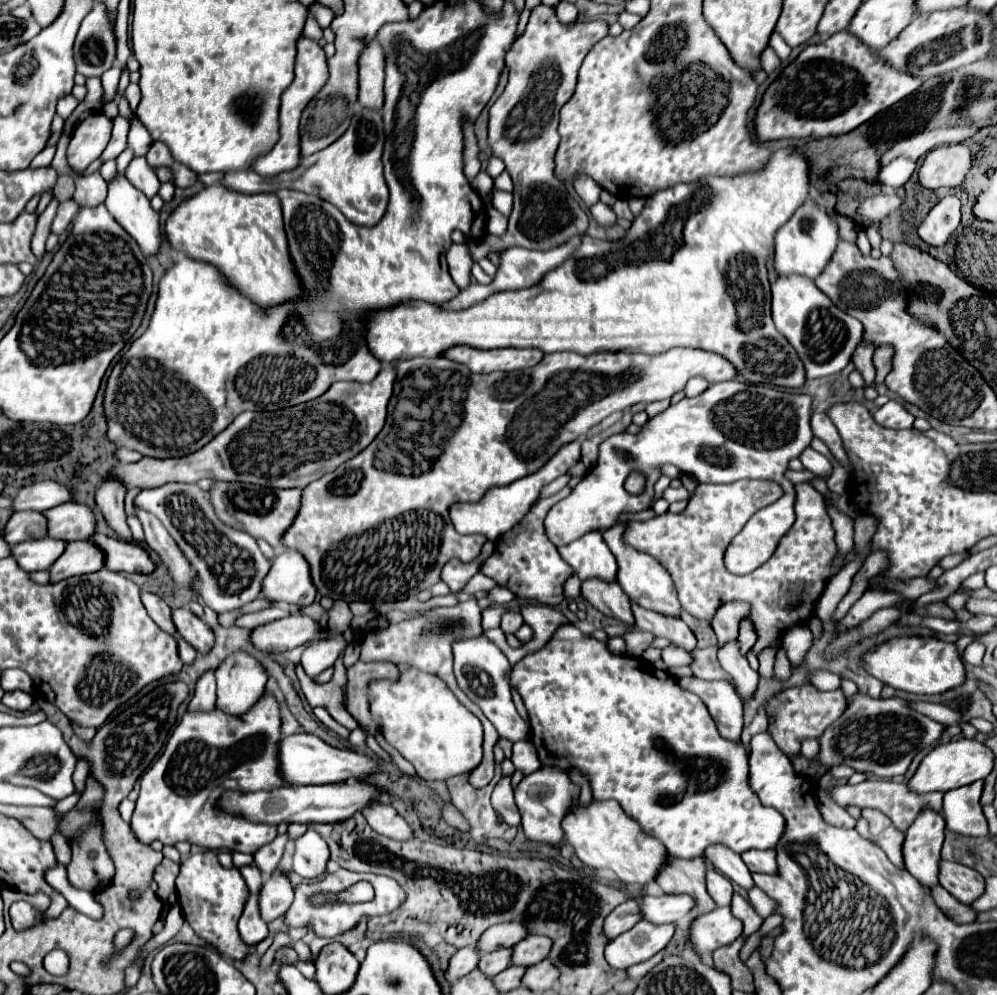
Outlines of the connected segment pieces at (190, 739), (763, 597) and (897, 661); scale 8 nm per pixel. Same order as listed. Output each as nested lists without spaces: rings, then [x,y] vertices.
[[[263,693],[255,707],[245,715],[229,715],[221,709],[213,711],[185,711],[181,723],[175,727],[165,749],[153,759],[153,763],[139,777],[141,791],[137,807],[131,819],[131,829],[135,837],[143,843],[159,839],[163,845],[175,845],[177,841],[189,841],[211,851],[241,851],[255,853],[259,847],[271,843],[277,837],[277,825],[255,823],[247,817],[229,815],[219,809],[217,801],[223,791],[273,791],[277,787],[289,785],[283,775],[279,775],[277,743],[281,735],[281,709],[271,693]]]
[[[745,479],[745,481],[735,481],[729,485],[699,485],[683,513],[675,515],[675,513],[667,511],[667,513],[651,519],[651,521],[645,521],[645,523],[631,521],[627,527],[627,533],[625,533],[625,541],[629,545],[637,547],[639,551],[645,551],[645,553],[657,557],[663,563],[663,567],[673,577],[673,583],[675,583],[677,593],[679,593],[681,607],[687,609],[697,619],[711,621],[711,617],[721,607],[721,603],[729,603],[729,601],[751,603],[751,615],[749,617],[753,619],[757,635],[759,635],[753,651],[759,653],[761,649],[769,647],[775,637],[779,639],[779,635],[787,627],[807,623],[807,619],[815,611],[817,599],[821,597],[821,593],[827,585],[827,579],[835,571],[831,567],[831,561],[837,555],[837,545],[833,539],[835,533],[833,533],[831,519],[827,515],[825,503],[823,503],[823,495],[815,487],[811,487],[809,483],[799,483],[795,489],[797,489],[797,505],[795,505],[797,521],[795,521],[795,525],[791,527],[787,537],[783,537],[779,541],[779,547],[775,549],[773,557],[767,563],[763,563],[759,569],[755,569],[753,573],[743,575],[743,577],[733,575],[725,569],[723,555],[725,555],[725,549],[729,547],[731,539],[745,527],[747,519],[751,519],[751,515],[757,513],[759,509],[767,507],[769,501],[777,499],[777,493],[775,493],[777,487],[773,481],[747,481]]]
[[[897,637],[865,655],[867,671],[893,689],[915,695],[937,695],[965,683],[965,665],[953,643],[933,637]]]

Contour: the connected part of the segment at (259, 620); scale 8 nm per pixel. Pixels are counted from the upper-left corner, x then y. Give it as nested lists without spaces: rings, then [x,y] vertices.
[[[273,605],[273,607],[267,607],[267,609],[263,609],[263,611],[257,611],[257,613],[239,615],[239,617],[235,619],[235,625],[237,625],[237,627],[243,627],[243,629],[252,630],[257,626],[275,621],[275,619],[281,619],[281,617],[285,617],[285,615],[289,615],[287,609]]]

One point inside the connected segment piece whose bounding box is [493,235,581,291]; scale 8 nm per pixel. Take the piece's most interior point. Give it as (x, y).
(533, 265)

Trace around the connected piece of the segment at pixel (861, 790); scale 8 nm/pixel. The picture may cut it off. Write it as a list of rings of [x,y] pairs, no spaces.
[[[865,779],[859,785],[839,785],[839,787],[835,787],[831,791],[831,795],[837,801],[837,805],[841,805],[843,809],[847,809],[847,807],[853,805],[853,807],[859,807],[859,809],[867,809],[869,807],[869,809],[881,811],[883,815],[887,815],[893,821],[893,825],[899,831],[907,831],[909,825],[919,815],[919,811],[925,809],[925,807],[941,811],[941,799],[943,799],[943,793],[917,795],[905,783],[893,783],[893,781],[887,781],[887,779]]]

